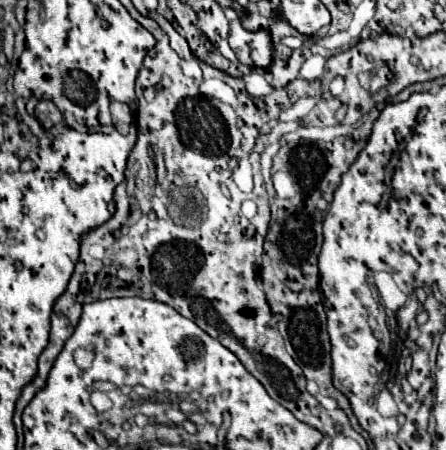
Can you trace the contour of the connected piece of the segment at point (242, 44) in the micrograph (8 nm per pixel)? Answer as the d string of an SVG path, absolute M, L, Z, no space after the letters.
M240 20L230 22L228 44L236 52L238 60L244 64L266 68L272 60L272 40L268 32L266 30L248 32L242 28Z

